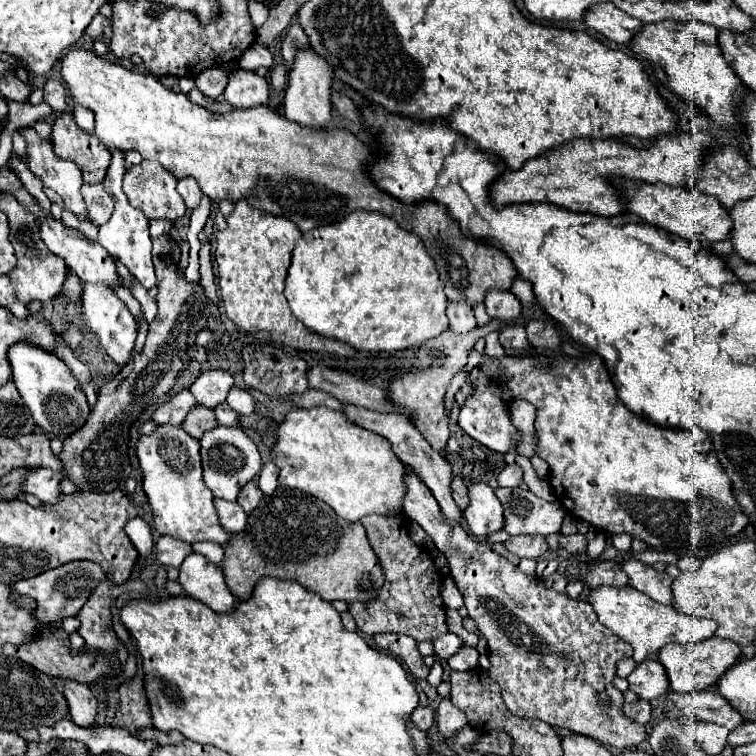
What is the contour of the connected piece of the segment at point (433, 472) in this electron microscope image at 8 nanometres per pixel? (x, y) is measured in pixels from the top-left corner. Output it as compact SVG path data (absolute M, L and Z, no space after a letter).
M344 404L342 414L346 416L346 420L354 422L356 426L362 426L362 428L374 432L374 434L384 436L384 438L392 444L396 456L398 456L404 464L408 464L408 468L432 490L434 498L438 500L438 504L440 504L440 508L442 508L442 514L446 514L446 518L450 518L450 520L460 522L460 514L462 514L462 512L460 512L458 504L454 502L454 498L452 498L452 488L450 488L450 482L452 482L452 466L450 466L450 462L448 462L442 454L438 454L434 448L430 448L430 444L426 442L426 438L424 438L422 434L418 434L418 430L408 422L408 418L404 418L404 416L400 416L400 414L380 414L380 412L372 412L372 410L354 406L354 404Z

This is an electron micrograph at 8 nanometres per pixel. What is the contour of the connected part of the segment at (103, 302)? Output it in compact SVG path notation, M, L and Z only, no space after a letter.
M84 284L84 294L82 294L82 318L88 324L88 328L100 338L102 348L106 354L112 358L112 362L122 368L132 360L134 354L134 340L136 340L136 320L128 312L126 304L112 292L106 290L106 286L94 286L94 284Z

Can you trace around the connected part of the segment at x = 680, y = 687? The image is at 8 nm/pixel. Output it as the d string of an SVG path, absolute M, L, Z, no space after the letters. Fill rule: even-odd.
M710 638L708 642L702 644L690 644L690 646L664 646L658 652L658 660L662 662L662 666L668 672L668 680L670 680L670 688L674 692L680 694L692 694L692 692L702 692L710 686L716 686L716 682L722 678L722 674L726 670L730 670L738 658L742 656L742 650L736 642L732 640L720 640L720 638Z

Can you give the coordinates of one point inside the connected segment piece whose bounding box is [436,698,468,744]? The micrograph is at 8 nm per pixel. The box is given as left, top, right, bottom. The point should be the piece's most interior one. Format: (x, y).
(450, 720)

